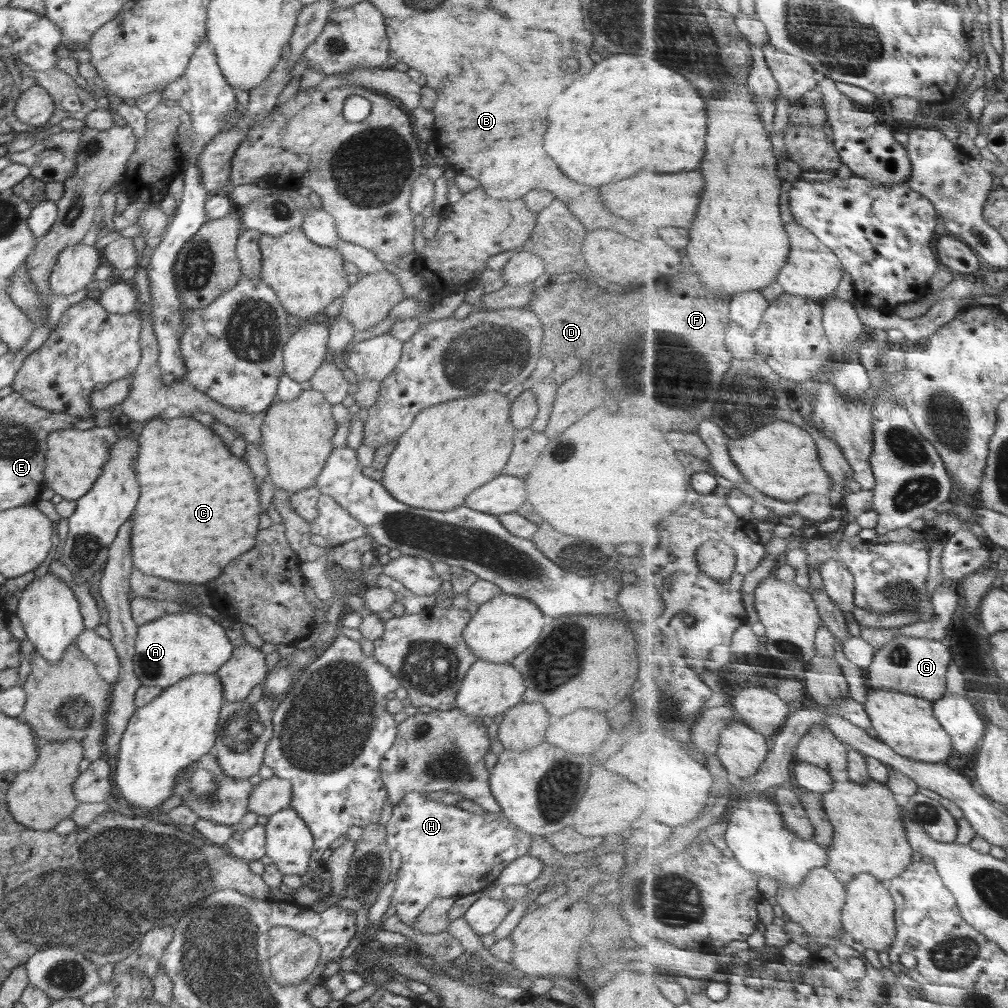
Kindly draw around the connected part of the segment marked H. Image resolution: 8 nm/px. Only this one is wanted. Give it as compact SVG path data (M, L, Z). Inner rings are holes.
M408 792L404 800L393 806L388 824L386 842L389 848L400 852L401 864L397 871L396 888L390 898L390 905L396 908L400 920L414 928L418 915L438 898L454 898L455 900L481 892L496 884L502 869L518 857L528 855L532 836L521 832L501 813L486 813L482 816L472 814L458 808L458 805L446 805L439 801L428 800L422 792Z

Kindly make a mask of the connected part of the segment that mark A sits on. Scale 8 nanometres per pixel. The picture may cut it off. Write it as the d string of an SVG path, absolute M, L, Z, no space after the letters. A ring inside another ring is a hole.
M181 611L165 614L156 620L138 625L133 656L133 672L142 686L159 686L165 689L192 673L216 674L218 668L230 658L234 647L226 635L225 628L208 615Z

